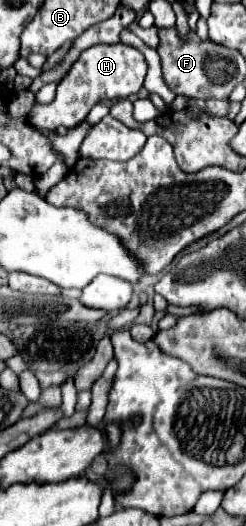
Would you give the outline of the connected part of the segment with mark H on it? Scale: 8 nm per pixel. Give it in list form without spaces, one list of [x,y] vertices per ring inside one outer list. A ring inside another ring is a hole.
[[[125,43],[93,45],[81,53],[81,57],[73,63],[69,73],[59,81],[53,103],[35,105],[27,119],[37,127],[47,127],[47,129],[55,129],[59,125],[67,129],[75,127],[87,117],[93,105],[107,99],[111,101],[111,99],[125,99],[129,95],[135,95],[143,87],[145,73],[147,73],[147,63],[139,49]]]

